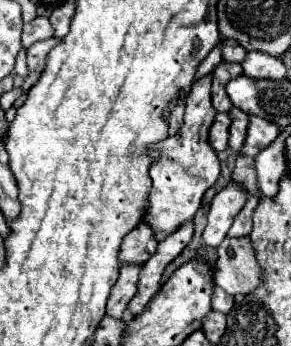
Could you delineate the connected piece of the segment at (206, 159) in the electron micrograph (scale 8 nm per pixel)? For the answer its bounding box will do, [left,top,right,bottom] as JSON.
[142,74,220,242]

